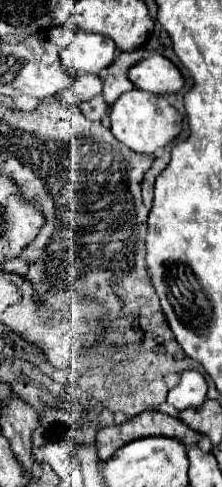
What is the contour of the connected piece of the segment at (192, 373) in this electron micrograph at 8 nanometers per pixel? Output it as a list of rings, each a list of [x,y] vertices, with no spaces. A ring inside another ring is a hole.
[[[184,370],[182,380],[168,392],[168,402],[176,410],[198,408],[206,400],[206,380],[198,370]]]

